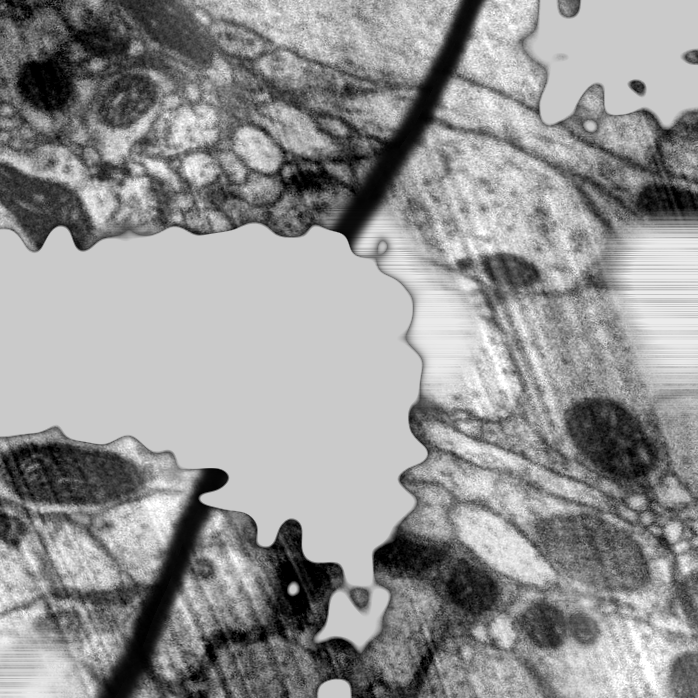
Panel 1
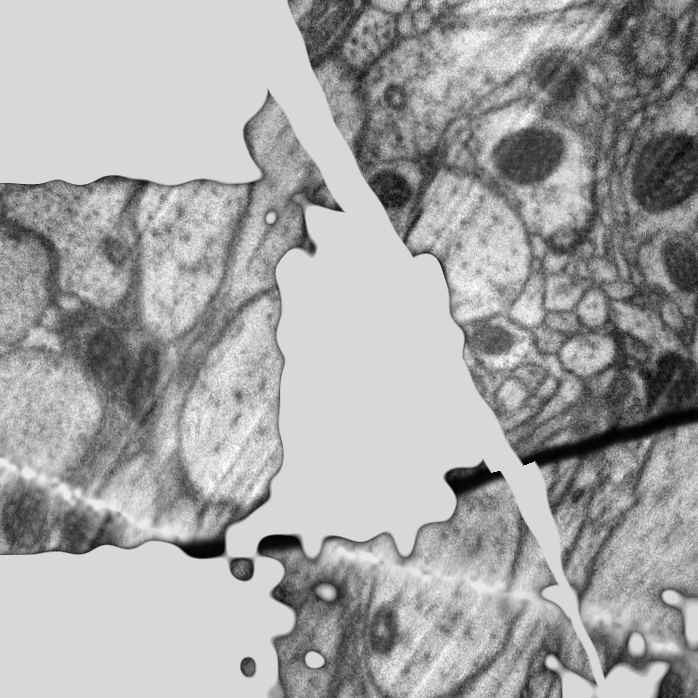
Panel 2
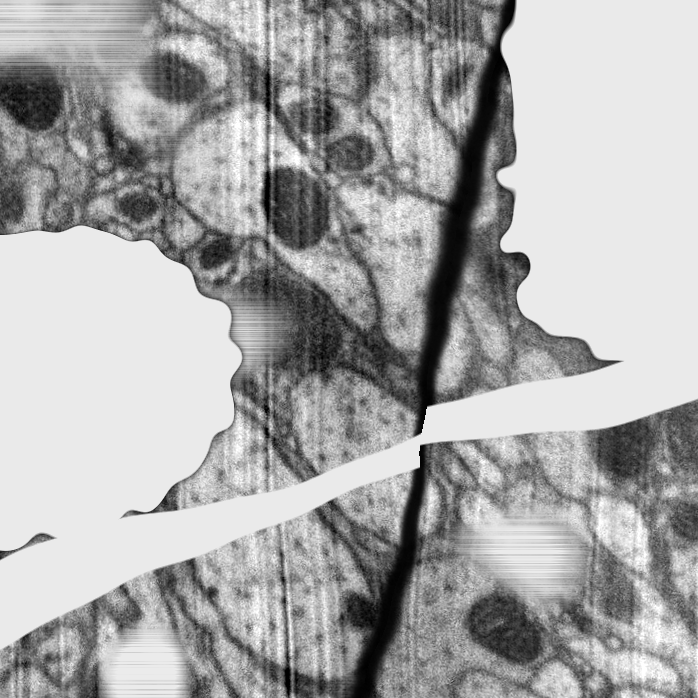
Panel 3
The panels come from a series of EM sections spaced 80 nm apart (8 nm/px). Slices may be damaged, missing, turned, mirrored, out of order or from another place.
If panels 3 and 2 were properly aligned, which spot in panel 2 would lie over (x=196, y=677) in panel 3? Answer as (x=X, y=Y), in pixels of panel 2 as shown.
(x=544, y=689)

